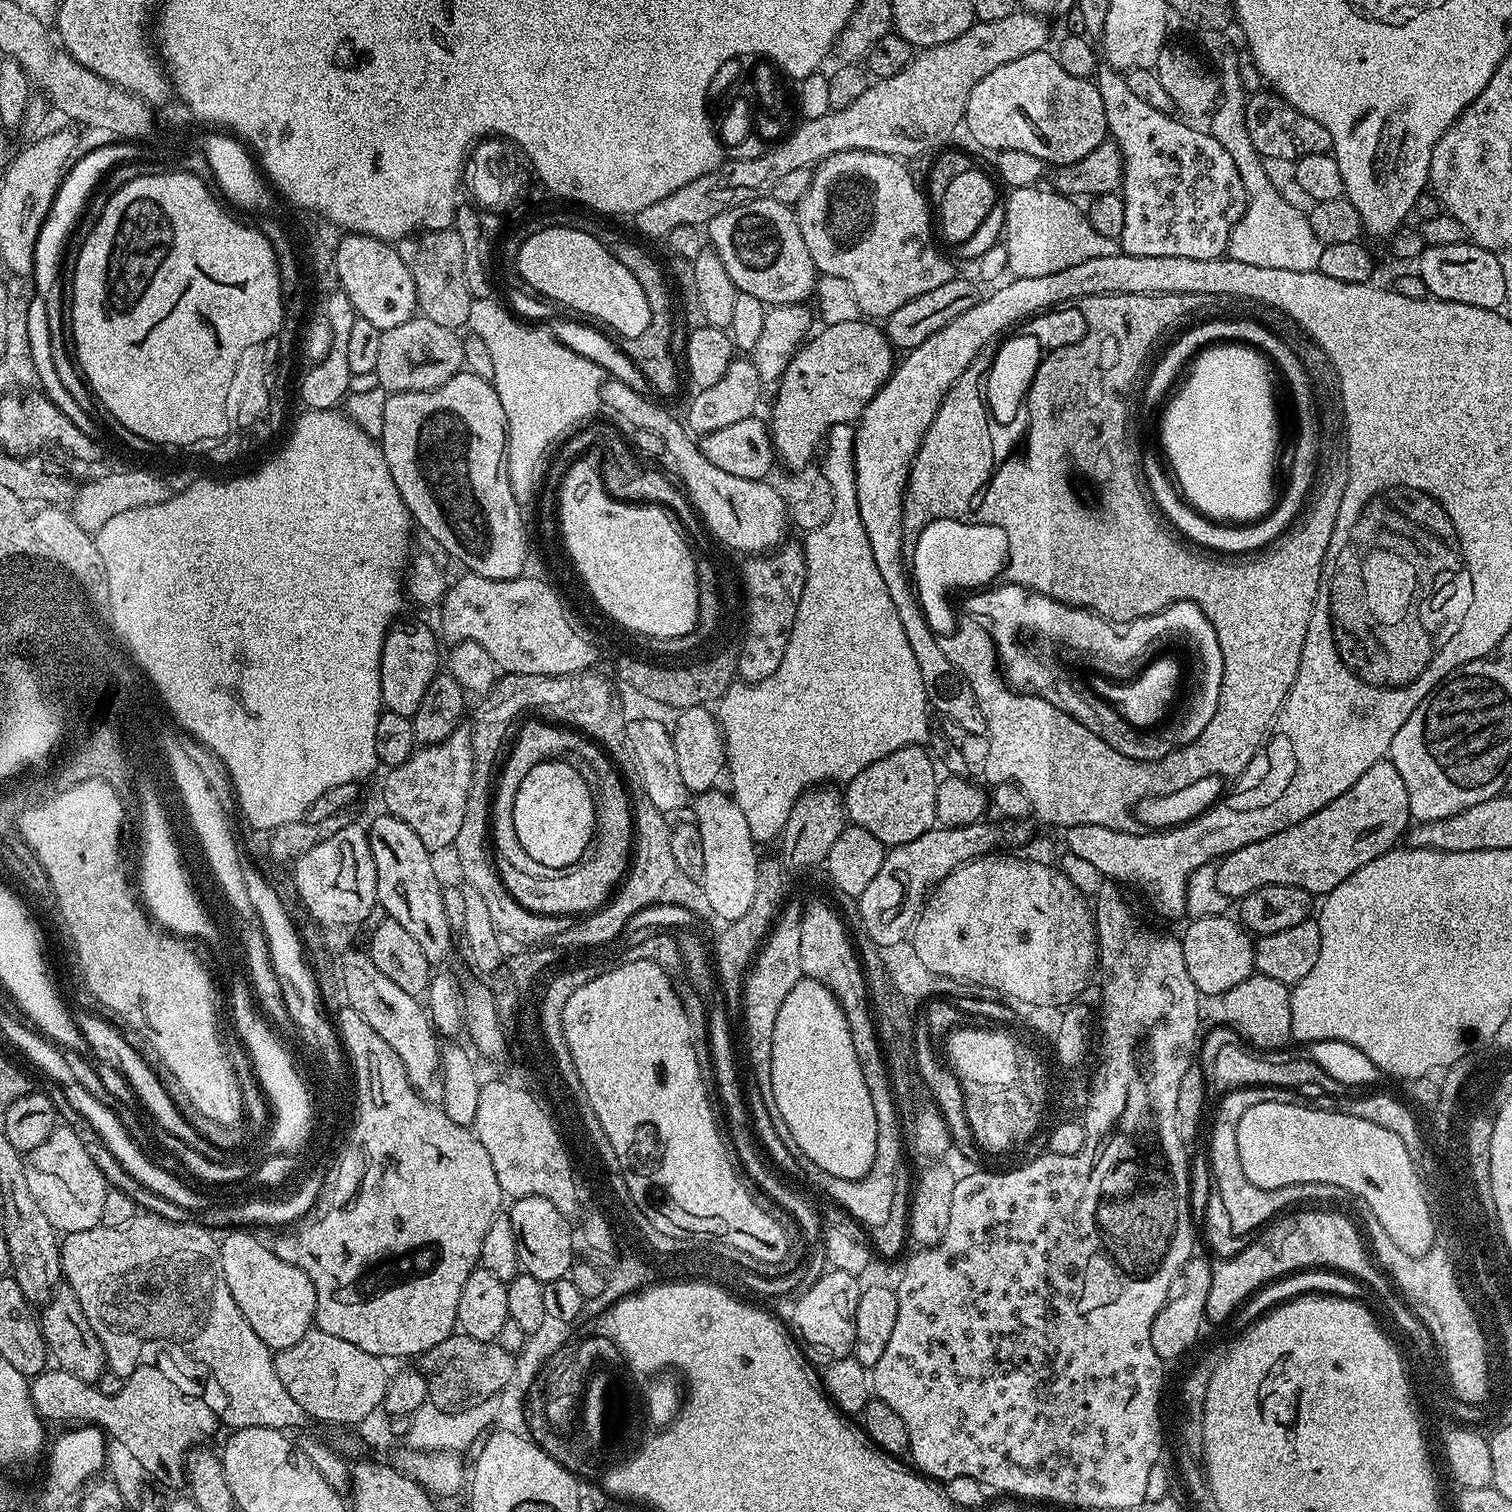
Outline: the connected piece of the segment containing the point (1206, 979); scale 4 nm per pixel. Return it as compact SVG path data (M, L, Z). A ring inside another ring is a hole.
M1225 914L1220 916L1198 917L1191 921L1189 928L1182 935L1182 943L1184 945L1184 957L1186 958L1186 970L1190 974L1190 982L1194 982L1196 991L1201 997L1216 996L1223 997L1226 990L1230 990L1234 986L1238 986L1238 982L1242 982L1246 978L1250 978L1254 974L1256 966L1256 949L1254 940L1246 931L1239 919L1233 918L1231 915Z

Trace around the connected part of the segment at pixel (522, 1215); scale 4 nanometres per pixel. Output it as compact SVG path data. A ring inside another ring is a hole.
M527 1196L521 1200L512 1200L510 1206L512 1206L512 1209L507 1209L506 1215L510 1218L510 1222L514 1226L514 1234L518 1238L518 1258L520 1259L521 1269L527 1275L538 1278L541 1284L567 1277L574 1263L572 1228L568 1225L571 1224L569 1217L564 1216L562 1210L558 1210L558 1206L554 1206L554 1202L550 1202L550 1198Z

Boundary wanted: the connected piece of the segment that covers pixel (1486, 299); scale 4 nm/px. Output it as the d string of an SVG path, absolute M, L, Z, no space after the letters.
M1465 242L1454 246L1425 247L1418 261L1418 274L1435 299L1479 308L1503 309L1506 278L1502 278L1502 266L1498 266L1498 258L1494 258L1494 254L1477 244Z

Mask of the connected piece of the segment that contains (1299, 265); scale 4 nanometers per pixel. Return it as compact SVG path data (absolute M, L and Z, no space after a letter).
M1209 32L1203 38L1209 58L1216 60L1220 67L1218 83L1222 89L1218 103L1210 112L1210 131L1214 138L1218 138L1218 142L1222 142L1230 158L1234 158L1234 166L1238 166L1238 174L1246 190L1246 210L1230 234L1227 259L1247 262L1250 266L1270 266L1270 270L1315 272L1324 245L1314 238L1314 230L1310 230L1307 215L1303 211L1299 212L1276 189L1275 182L1268 177L1269 165L1258 154L1258 150L1254 150L1254 142L1250 142L1250 133L1246 131L1246 91L1240 85L1240 60L1236 57L1235 46L1226 37L1218 32Z

